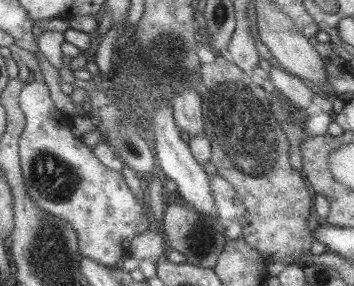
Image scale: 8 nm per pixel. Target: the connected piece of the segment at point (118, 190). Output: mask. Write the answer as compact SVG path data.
M29 79L19 93L18 103L25 119L24 129L18 140L19 165L28 196L42 210L64 218L64 221L76 230L76 242L81 256L86 256L102 266L112 267L118 260L126 257L130 240L138 236L138 233L152 228L146 216L149 211L149 208L146 208L148 204L143 201L145 208L142 209L142 205L126 187L123 175L118 170L110 170L104 166L96 159L91 148L74 137L71 130L72 118L55 108L45 84Z

